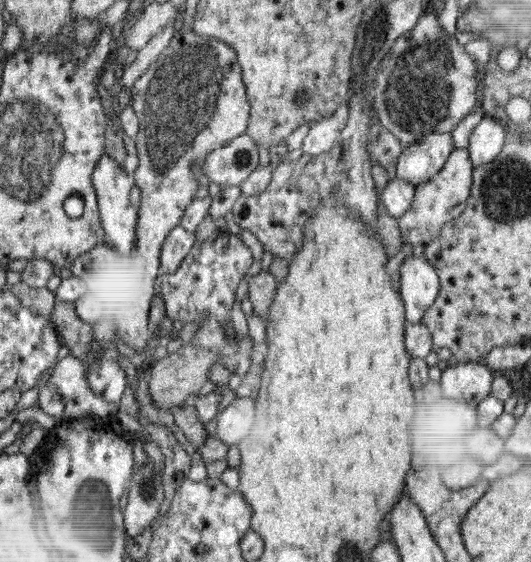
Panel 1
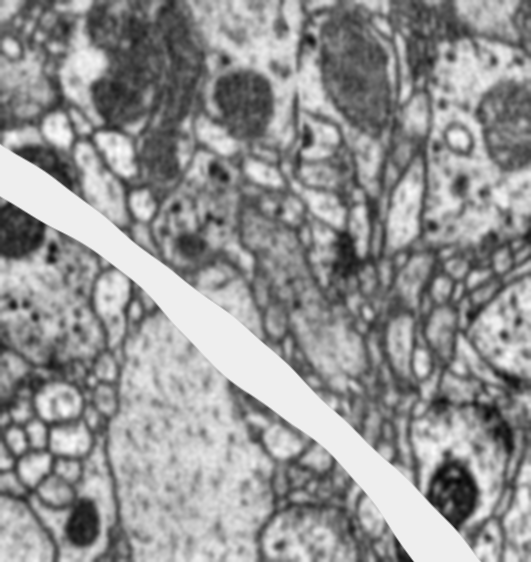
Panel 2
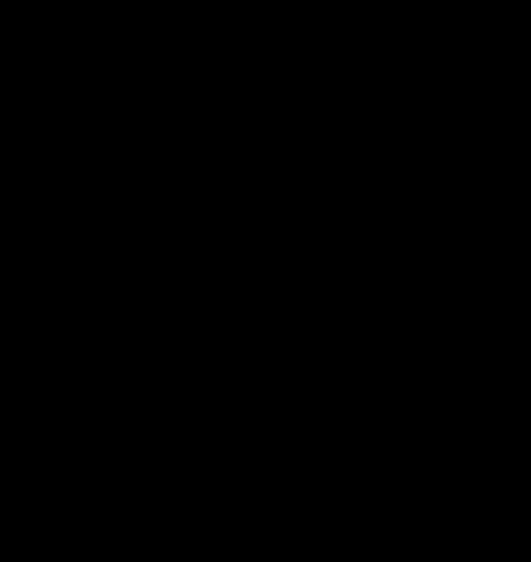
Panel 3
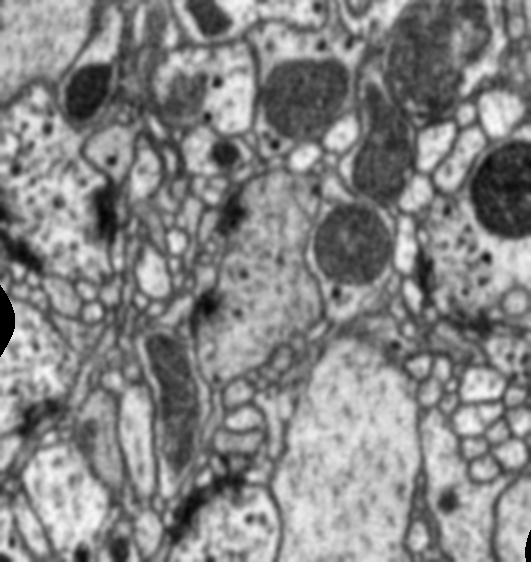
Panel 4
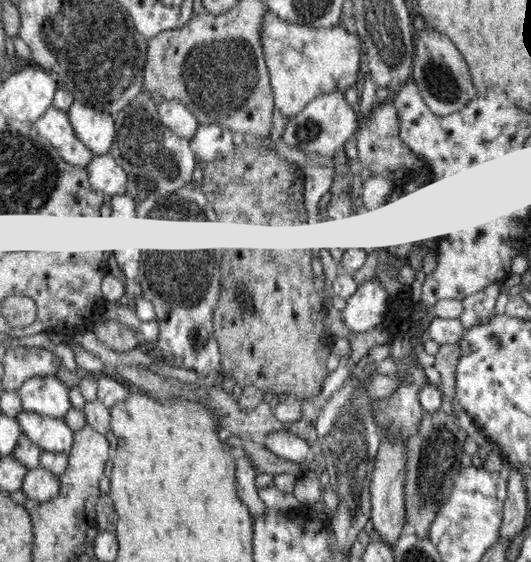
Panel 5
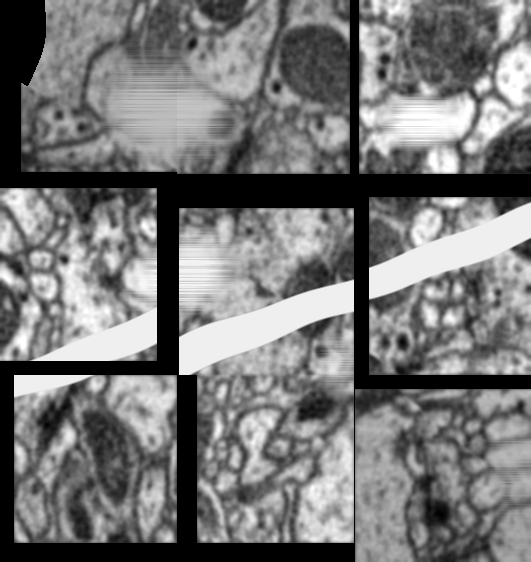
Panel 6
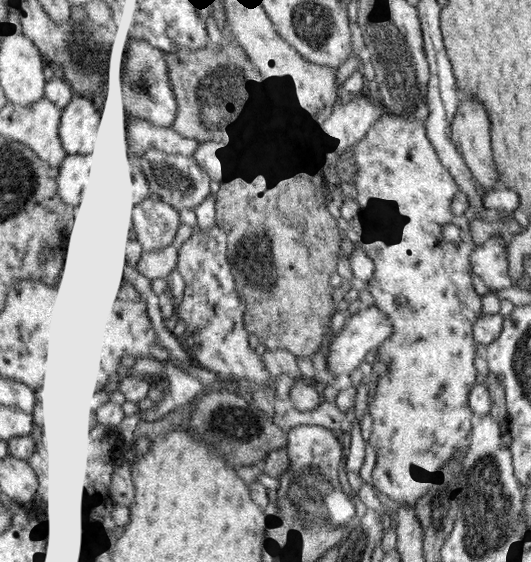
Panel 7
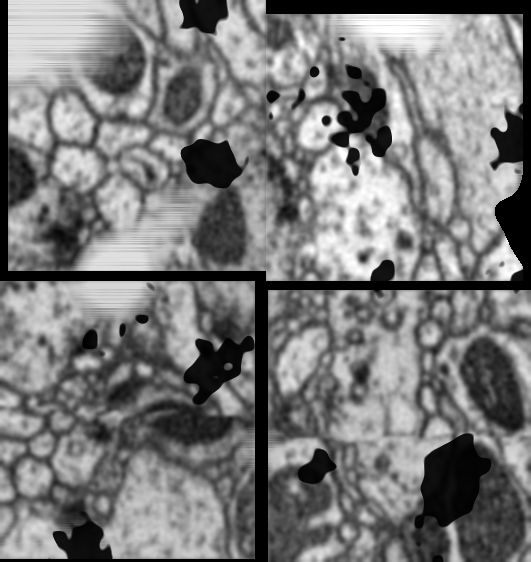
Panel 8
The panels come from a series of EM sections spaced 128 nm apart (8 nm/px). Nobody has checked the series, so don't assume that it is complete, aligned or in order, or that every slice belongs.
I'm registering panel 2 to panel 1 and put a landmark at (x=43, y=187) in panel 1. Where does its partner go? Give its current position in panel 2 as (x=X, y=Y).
(x=491, y=167)

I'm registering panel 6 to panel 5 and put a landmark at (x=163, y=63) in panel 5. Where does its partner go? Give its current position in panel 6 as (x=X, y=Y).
(x=378, y=52)

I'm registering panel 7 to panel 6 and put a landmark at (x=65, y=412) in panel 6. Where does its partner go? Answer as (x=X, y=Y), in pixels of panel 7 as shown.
(x=502, y=428)

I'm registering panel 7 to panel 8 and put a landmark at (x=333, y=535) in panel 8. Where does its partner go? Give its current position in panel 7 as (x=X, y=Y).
(x=347, y=531)

